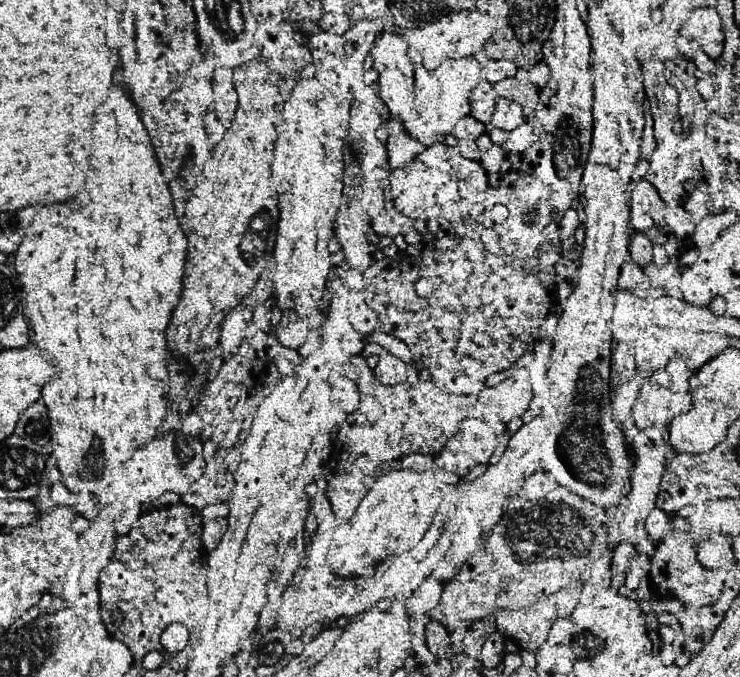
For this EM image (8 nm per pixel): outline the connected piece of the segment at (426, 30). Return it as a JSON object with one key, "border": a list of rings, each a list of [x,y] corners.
{"border":[[[451,10],[443,18],[423,26],[423,28],[409,28],[405,32],[409,56],[413,62],[423,64],[427,68],[433,68],[443,58],[463,58],[463,56],[475,56],[483,50],[483,44],[491,38],[495,32],[497,22],[487,14],[479,10]]]}

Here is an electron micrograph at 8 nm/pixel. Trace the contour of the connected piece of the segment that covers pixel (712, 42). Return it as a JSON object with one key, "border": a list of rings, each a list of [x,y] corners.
{"border":[[[713,6],[693,8],[687,16],[687,20],[679,28],[679,36],[685,36],[687,40],[697,42],[705,54],[711,58],[717,58],[723,50],[723,28],[721,18]]]}

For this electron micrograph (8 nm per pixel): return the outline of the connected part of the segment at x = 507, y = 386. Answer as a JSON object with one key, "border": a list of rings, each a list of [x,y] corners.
{"border":[[[515,368],[509,378],[493,388],[485,388],[479,394],[479,402],[485,406],[485,420],[501,420],[501,422],[509,422],[513,416],[523,416],[523,412],[529,408],[529,402],[533,398],[533,390],[529,384],[529,370],[527,368]]]}

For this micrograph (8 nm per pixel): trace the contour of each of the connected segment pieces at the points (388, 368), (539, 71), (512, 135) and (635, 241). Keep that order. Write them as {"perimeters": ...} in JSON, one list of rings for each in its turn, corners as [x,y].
{"perimeters":[[[[385,352],[375,366],[375,374],[383,384],[401,384],[407,378],[407,364],[391,352]]],[[[539,62],[539,64],[535,64],[535,66],[529,70],[529,80],[531,80],[537,88],[545,88],[547,82],[549,82],[549,78],[551,78],[551,70],[547,68],[545,62]]],[[[523,122],[519,128],[509,132],[509,136],[507,136],[507,140],[511,144],[509,154],[523,154],[527,150],[527,146],[531,144],[531,138],[533,138],[533,130],[527,122]]],[[[633,232],[629,238],[629,254],[635,264],[651,262],[651,242],[643,232]]]]}

